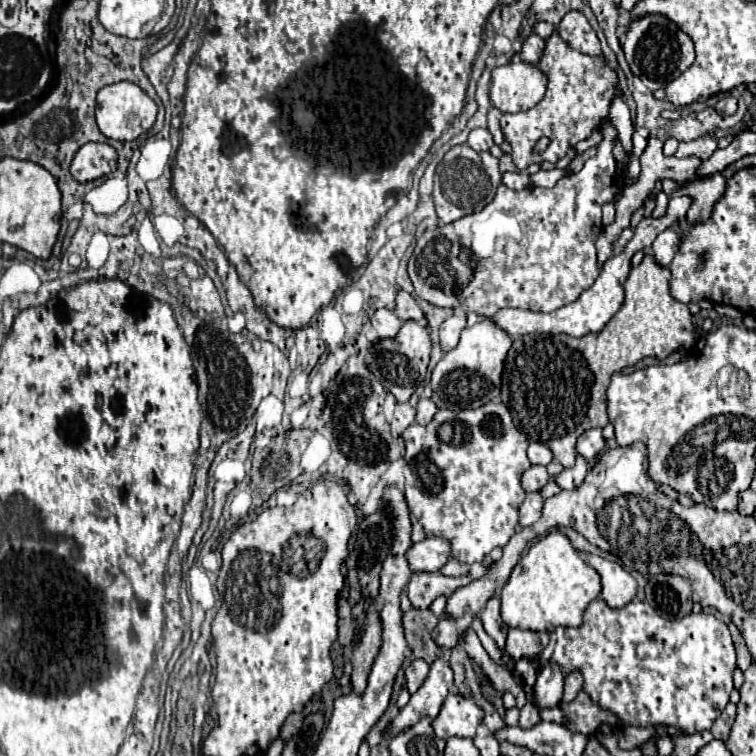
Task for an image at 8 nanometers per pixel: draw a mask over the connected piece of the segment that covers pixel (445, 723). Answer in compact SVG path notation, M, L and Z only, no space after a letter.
M448 694L440 714L434 720L434 732L438 738L474 738L478 726L482 724L484 710L462 694Z

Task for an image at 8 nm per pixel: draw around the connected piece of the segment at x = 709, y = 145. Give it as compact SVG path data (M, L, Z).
M702 136L690 142L680 142L678 146L678 157L697 156L700 159L710 158L716 150L716 140L710 136Z

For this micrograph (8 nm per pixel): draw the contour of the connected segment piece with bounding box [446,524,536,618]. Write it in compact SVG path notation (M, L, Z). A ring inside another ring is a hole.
M536 524L524 528L524 538L520 536L520 532L514 534L514 538L504 546L504 554L502 558L482 576L478 578L478 582L472 582L468 586L458 588L446 604L446 612L452 618L460 618L464 614L478 614L486 602L502 590L502 586L508 582L512 568L518 562L518 556L522 554L522 550L528 546L530 540L536 538Z

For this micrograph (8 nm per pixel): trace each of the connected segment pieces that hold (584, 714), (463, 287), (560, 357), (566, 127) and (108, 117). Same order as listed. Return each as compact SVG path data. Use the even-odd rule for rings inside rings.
M580 692L570 704L564 704L560 702L560 708L566 712L566 718L568 718L568 728L572 732L582 732L582 734L594 734L596 728L600 724L614 724L614 726L622 726L620 720L612 714L612 712L606 712L602 708L598 708L590 696L586 692Z
M604 122L602 128L600 128L600 132L602 132L602 142L600 142L600 146L598 146L596 156L588 158L588 160L584 162L584 168L582 168L578 174L566 174L564 178L560 178L554 188L526 186L524 190L518 192L518 190L510 190L510 188L506 188L504 184L500 184L494 200L492 200L486 208L482 208L480 212L474 212L474 214L470 214L470 216L464 216L464 218L460 218L460 220L456 220L456 222L452 222L452 224L446 224L444 228L440 226L440 228L436 228L436 230L426 230L426 232L418 238L416 248L414 248L414 254L412 254L410 262L408 262L408 274L410 274L410 280L412 280L412 284L414 284L416 294L418 294L422 300L426 300L426 302L430 302L430 304L434 304L434 306L462 308L464 312L476 312L478 316L486 316L486 318L492 318L492 316L494 316L498 310L502 310L502 308L526 308L526 310L534 310L534 312L554 312L554 310L558 310L558 308L562 308L562 306L578 300L578 296L580 296L586 288L590 288L590 284L594 284L594 280L596 280L600 274L600 264L598 264L598 260L596 260L596 238L598 238L600 232L602 232L602 212L600 212L600 208L602 208L602 204L612 202L612 200L616 198L616 194L622 190L622 172L618 170L618 164L616 164L616 160L614 160L614 156L612 156L612 146L614 146L614 142L618 140L618 134L612 134L612 124L610 124L610 122Z
M646 254L644 260L630 270L628 280L624 282L626 300L602 332L588 334L582 338L570 338L566 334L558 334L558 336L528 334L514 340L502 374L502 402L506 400L514 426L528 440L546 444L552 450L554 458L564 468L574 466L576 438L588 428L604 428L608 424L606 388L614 372L620 372L626 366L634 366L644 356L656 356L664 360L678 348L690 348L696 344L698 332L696 332L696 326L692 324L692 314L686 304L680 304L670 296L668 282L670 282L670 270L656 264L654 258Z
M558 34L546 40L546 50L538 62L538 68L548 76L546 96L526 112L504 114L500 118L502 132L512 146L514 164L520 170L528 168L530 164L540 164L544 160L556 164L560 158L564 158L570 148L574 148L580 140L586 140L596 128L600 128L600 124L608 118L610 104L616 92L620 90L618 76L608 66L606 58L582 54L574 50L568 42L564 42ZM542 136L550 138L550 144L542 154L534 156L532 150Z
M118 82L112 86L106 86L98 92L98 106L96 106L96 122L100 132L118 142L132 142L138 136L152 130L156 122L156 104L152 98L148 98L136 84L132 82Z

